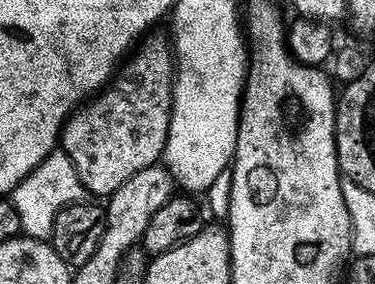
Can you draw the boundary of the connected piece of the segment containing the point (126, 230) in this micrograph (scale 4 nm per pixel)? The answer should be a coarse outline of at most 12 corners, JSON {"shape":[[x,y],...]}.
{"shape":[[171,171],[134,174],[110,199],[101,241],[113,268],[176,197]]}

